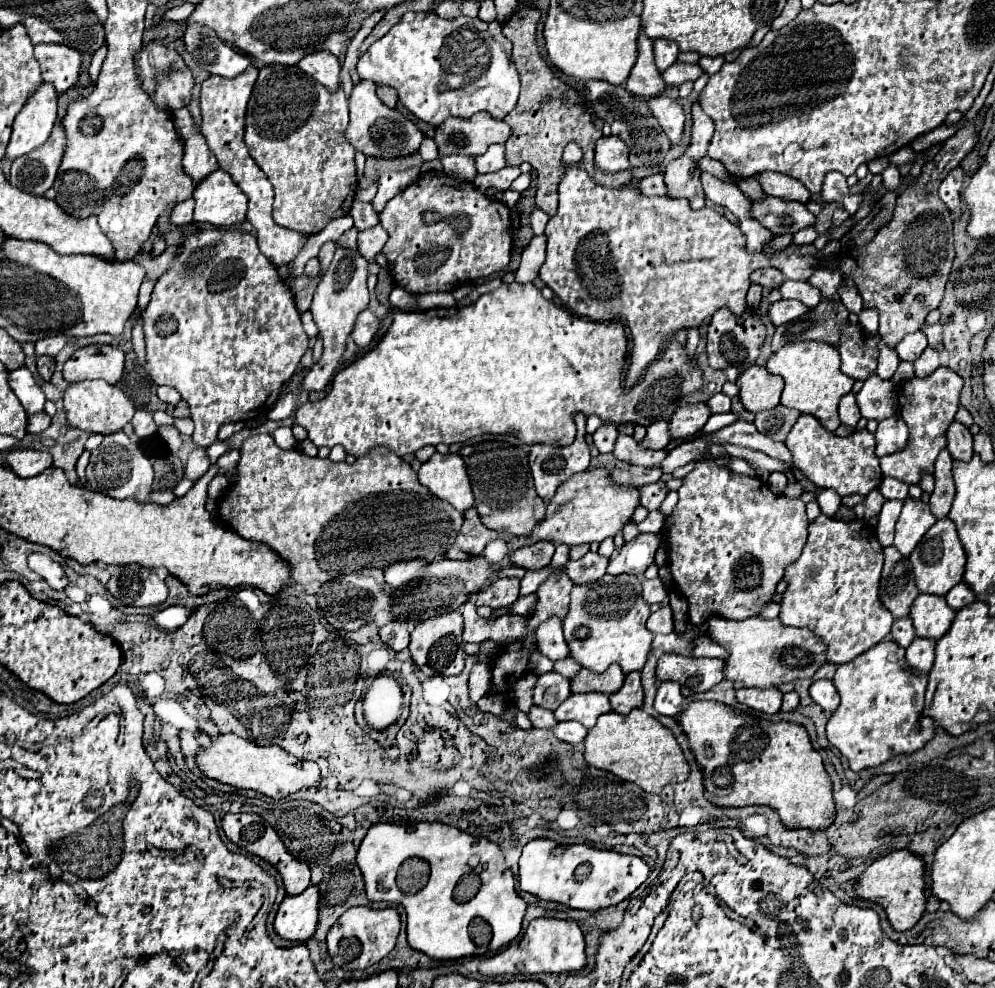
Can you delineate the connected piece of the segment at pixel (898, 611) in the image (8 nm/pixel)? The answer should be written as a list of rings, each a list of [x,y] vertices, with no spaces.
[[[894,546],[884,548],[884,568],[880,578],[880,602],[890,610],[894,620],[910,614],[914,598],[920,594],[914,582],[912,564]]]

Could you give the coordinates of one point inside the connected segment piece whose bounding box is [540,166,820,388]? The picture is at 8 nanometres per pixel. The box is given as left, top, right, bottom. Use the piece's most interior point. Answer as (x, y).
(612, 254)

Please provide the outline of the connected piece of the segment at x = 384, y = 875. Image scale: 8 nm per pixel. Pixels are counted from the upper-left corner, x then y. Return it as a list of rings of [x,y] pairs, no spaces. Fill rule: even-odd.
[[[378,822],[372,824],[364,836],[356,862],[364,876],[368,900],[402,904],[408,914],[408,944],[432,958],[454,960],[462,956],[482,956],[486,952],[496,952],[512,942],[522,930],[526,902],[518,896],[514,876],[506,866],[502,850],[496,842],[472,838],[456,826],[444,826],[438,822],[414,824],[406,828],[400,824]],[[472,854],[478,854],[480,860],[484,860],[484,866],[476,866],[476,872],[482,878],[482,888],[474,900],[458,904],[452,898],[452,890],[460,876],[472,870],[468,866],[468,858]],[[404,858],[424,858],[432,868],[428,886],[416,894],[406,894],[396,884],[396,870]]]

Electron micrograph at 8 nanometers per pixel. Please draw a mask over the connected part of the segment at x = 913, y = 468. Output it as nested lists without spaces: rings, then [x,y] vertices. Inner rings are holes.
[[[938,368],[928,378],[912,378],[902,384],[900,390],[900,416],[908,426],[908,446],[896,454],[880,458],[884,476],[896,478],[906,484],[918,484],[922,474],[934,474],[934,460],[940,450],[946,448],[946,430],[958,410],[958,396],[962,390],[962,378],[948,368]]]

